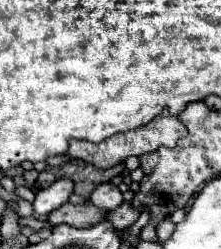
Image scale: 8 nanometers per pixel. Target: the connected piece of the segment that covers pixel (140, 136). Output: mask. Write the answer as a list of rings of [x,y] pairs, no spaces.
[[[167,109],[163,113],[159,113],[153,121],[149,121],[147,125],[139,127],[139,129],[133,129],[133,131],[127,131],[127,133],[119,133],[119,135],[111,135],[107,137],[105,141],[101,143],[91,143],[91,141],[77,141],[77,139],[71,139],[69,141],[69,147],[65,151],[67,157],[71,159],[83,159],[99,169],[107,169],[107,167],[113,167],[117,163],[123,163],[127,157],[135,155],[143,155],[143,153],[151,153],[151,151],[157,151],[159,147],[175,147],[179,139],[183,139],[187,135],[187,129],[185,125],[175,117],[171,115]]]

